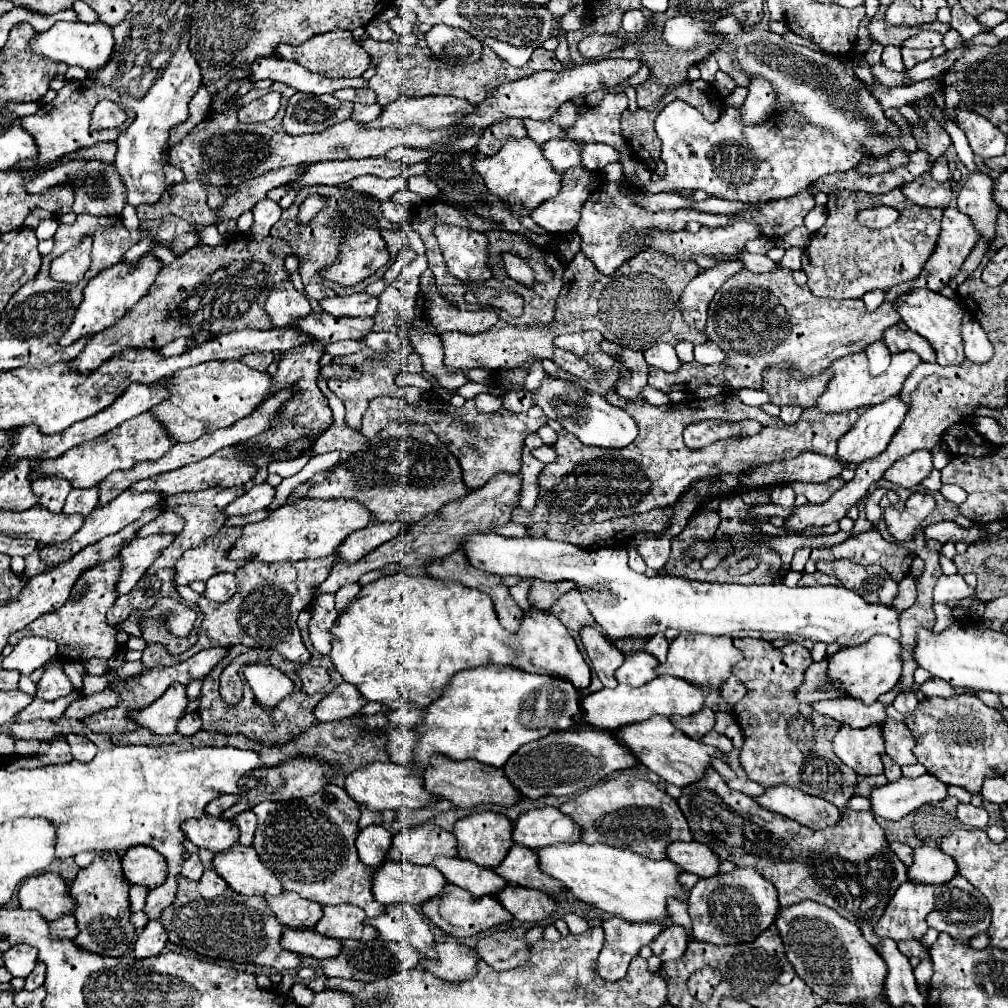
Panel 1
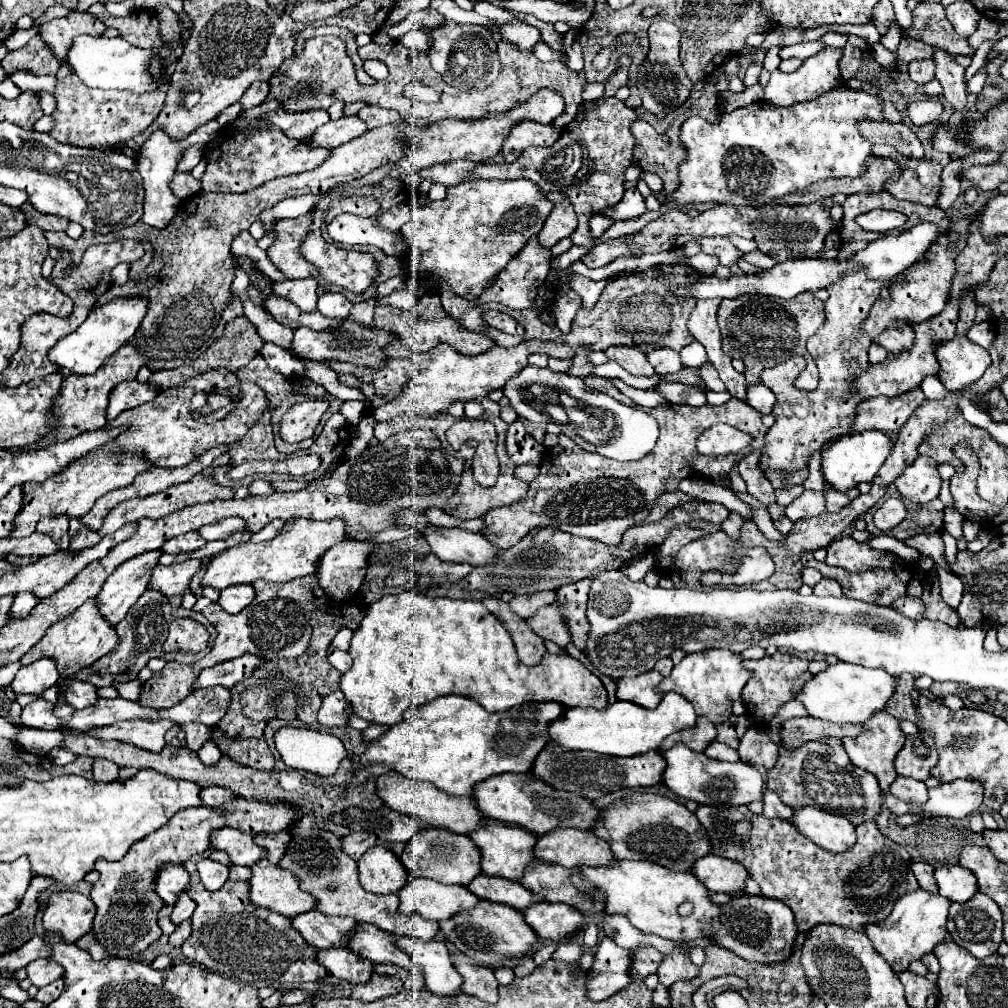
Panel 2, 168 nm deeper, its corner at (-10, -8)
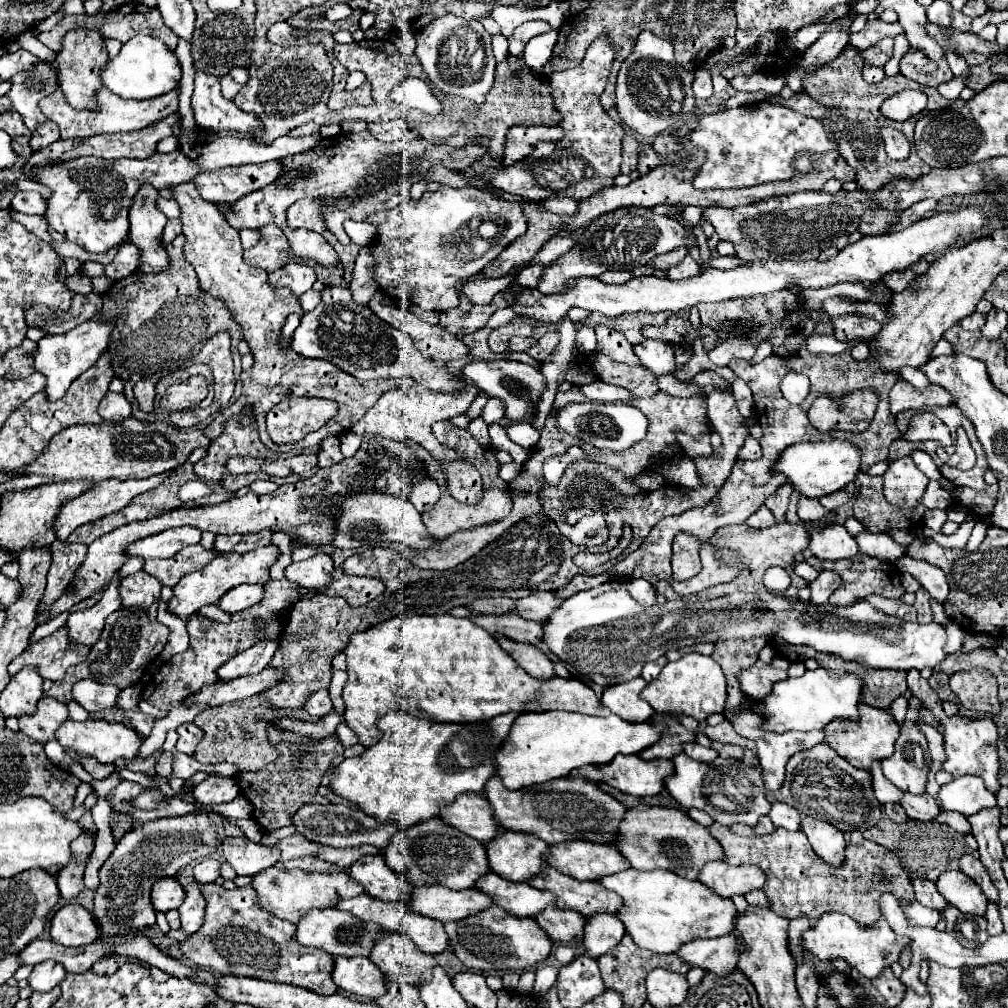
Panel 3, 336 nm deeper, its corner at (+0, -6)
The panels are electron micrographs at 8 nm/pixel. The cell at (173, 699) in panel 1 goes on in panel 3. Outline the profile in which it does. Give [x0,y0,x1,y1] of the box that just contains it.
[55,720,143,764]

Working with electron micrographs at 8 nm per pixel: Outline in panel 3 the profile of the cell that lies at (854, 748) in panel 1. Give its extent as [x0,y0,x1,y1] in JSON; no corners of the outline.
[825,704,899,770]

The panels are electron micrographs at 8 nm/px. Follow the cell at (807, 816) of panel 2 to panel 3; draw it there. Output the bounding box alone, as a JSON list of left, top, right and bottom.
[801,818,845,866]

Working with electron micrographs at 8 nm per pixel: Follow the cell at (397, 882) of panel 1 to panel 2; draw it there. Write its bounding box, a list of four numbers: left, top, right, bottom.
[399,878,479,922]

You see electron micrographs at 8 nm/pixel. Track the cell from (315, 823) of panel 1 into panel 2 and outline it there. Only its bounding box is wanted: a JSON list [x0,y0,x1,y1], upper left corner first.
[279,816,439,940]

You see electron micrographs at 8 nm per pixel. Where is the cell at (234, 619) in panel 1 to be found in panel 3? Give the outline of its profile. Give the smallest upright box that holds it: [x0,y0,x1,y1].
[143,578,301,710]

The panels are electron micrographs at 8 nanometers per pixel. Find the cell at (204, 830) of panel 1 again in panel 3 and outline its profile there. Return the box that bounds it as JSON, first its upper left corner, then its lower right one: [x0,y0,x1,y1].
[223,838,279,876]

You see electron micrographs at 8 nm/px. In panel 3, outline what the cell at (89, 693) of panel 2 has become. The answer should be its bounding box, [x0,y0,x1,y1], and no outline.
[73,680,119,712]

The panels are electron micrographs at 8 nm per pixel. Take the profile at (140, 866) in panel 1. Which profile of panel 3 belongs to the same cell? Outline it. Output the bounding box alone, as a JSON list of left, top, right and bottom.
[151,878,185,912]

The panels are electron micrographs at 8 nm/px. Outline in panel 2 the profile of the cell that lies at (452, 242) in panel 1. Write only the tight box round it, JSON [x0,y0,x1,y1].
[401,180,551,300]

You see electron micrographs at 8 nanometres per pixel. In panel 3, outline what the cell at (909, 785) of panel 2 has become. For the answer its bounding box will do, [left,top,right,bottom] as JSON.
[901,792,939,820]

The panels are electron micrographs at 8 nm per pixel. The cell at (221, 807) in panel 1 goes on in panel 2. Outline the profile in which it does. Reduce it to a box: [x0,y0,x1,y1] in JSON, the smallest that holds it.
[199,786,235,808]

